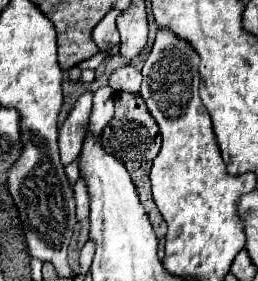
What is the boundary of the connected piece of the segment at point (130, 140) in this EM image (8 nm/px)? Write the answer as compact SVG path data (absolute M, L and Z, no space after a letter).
M117 92L115 94L115 114L113 114L111 122L103 128L101 142L103 142L105 150L109 154L113 154L131 174L135 188L139 192L139 198L145 206L145 212L153 224L155 236L159 240L163 240L165 232L167 232L167 224L165 224L163 216L159 214L159 210L151 198L151 184L149 184L149 170L151 170L153 158L157 156L157 152L161 148L161 134L159 134L157 122L153 120L153 116L149 116L149 110L145 108L145 100L139 94L131 94L131 92Z

